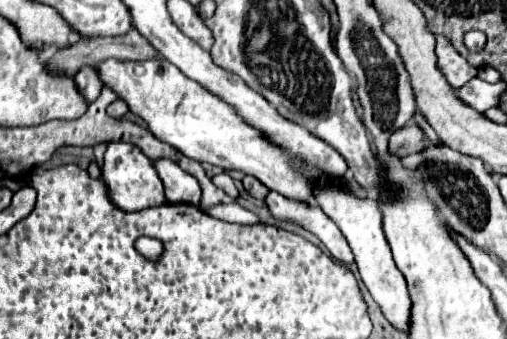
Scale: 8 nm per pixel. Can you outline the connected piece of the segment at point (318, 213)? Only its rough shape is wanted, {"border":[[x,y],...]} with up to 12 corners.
{"border":[[280,193],[264,201],[274,217],[300,225],[344,265],[354,263],[346,237],[318,205]]}

